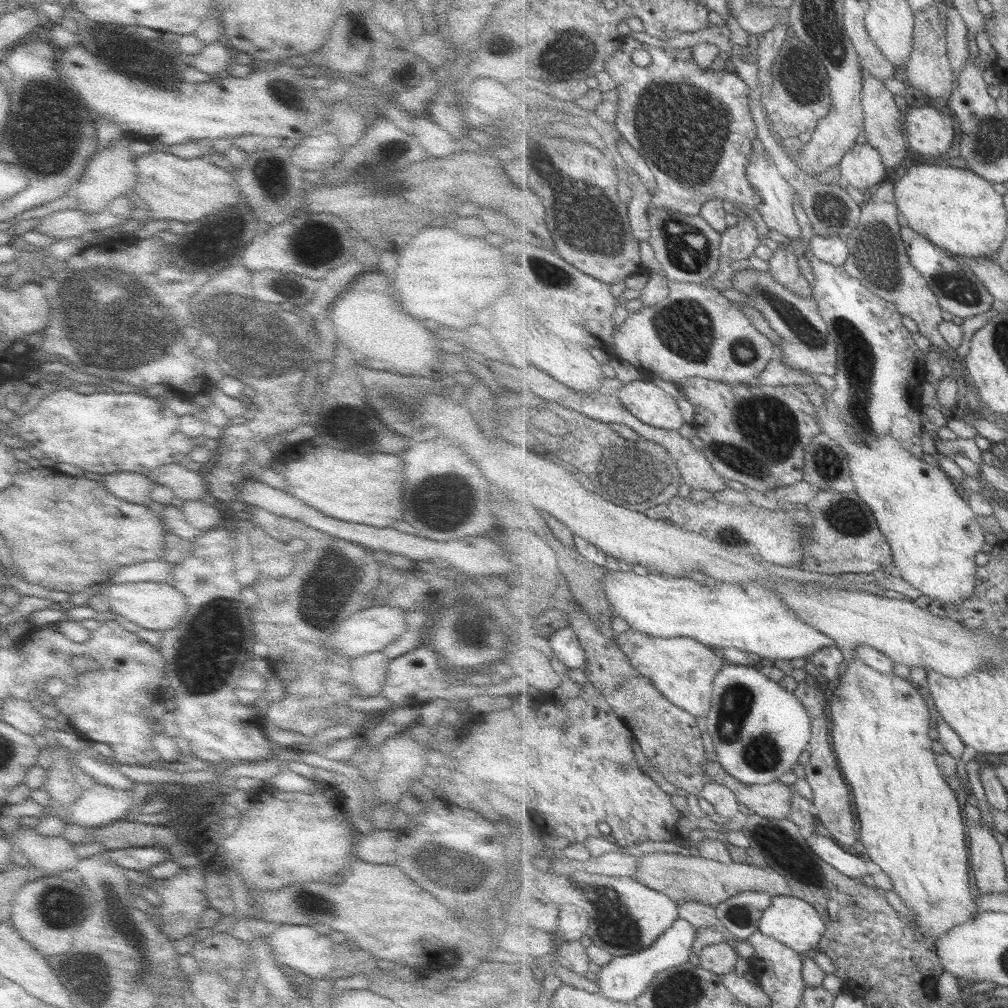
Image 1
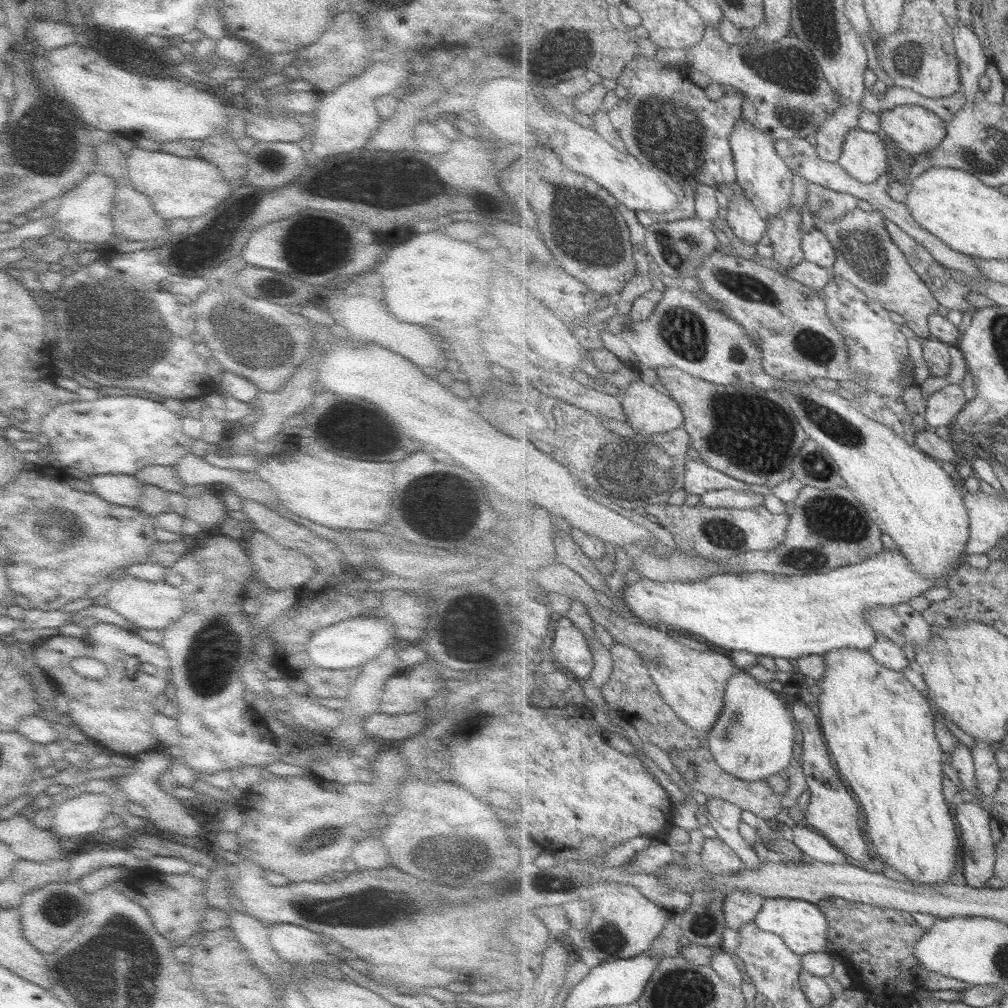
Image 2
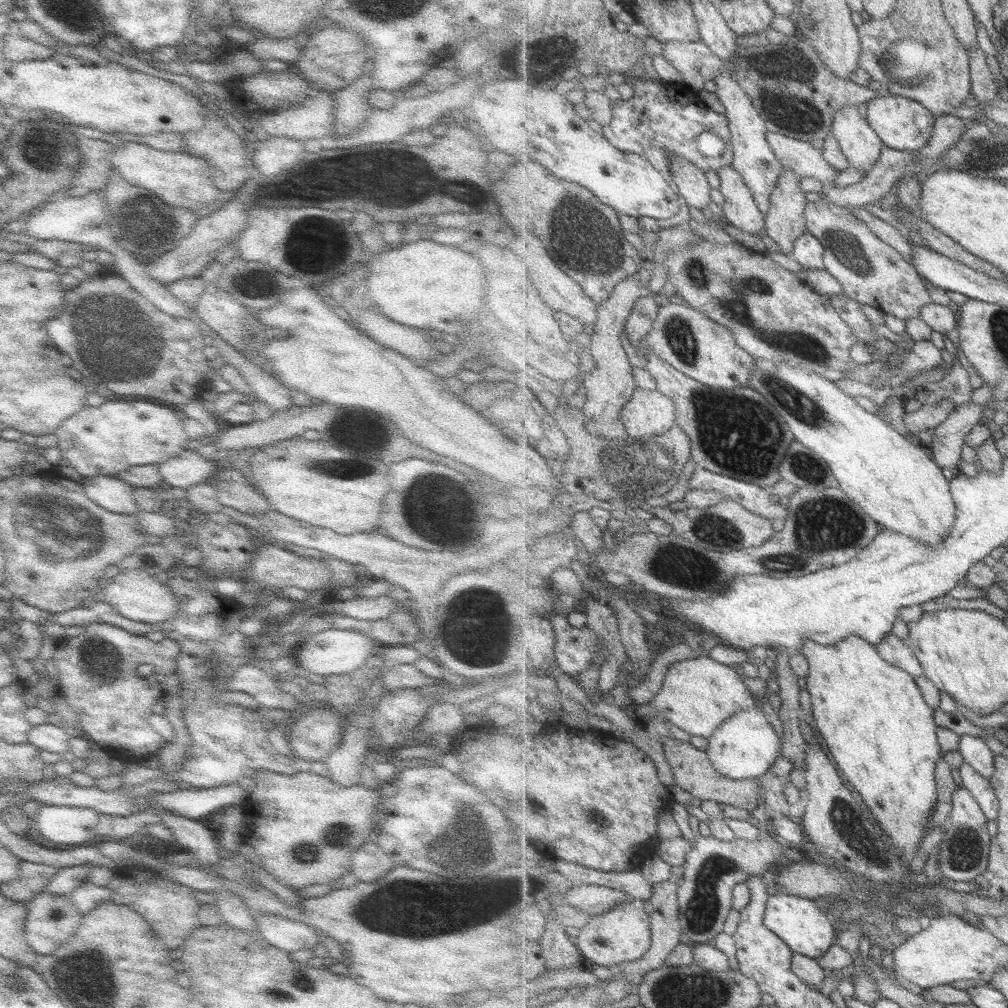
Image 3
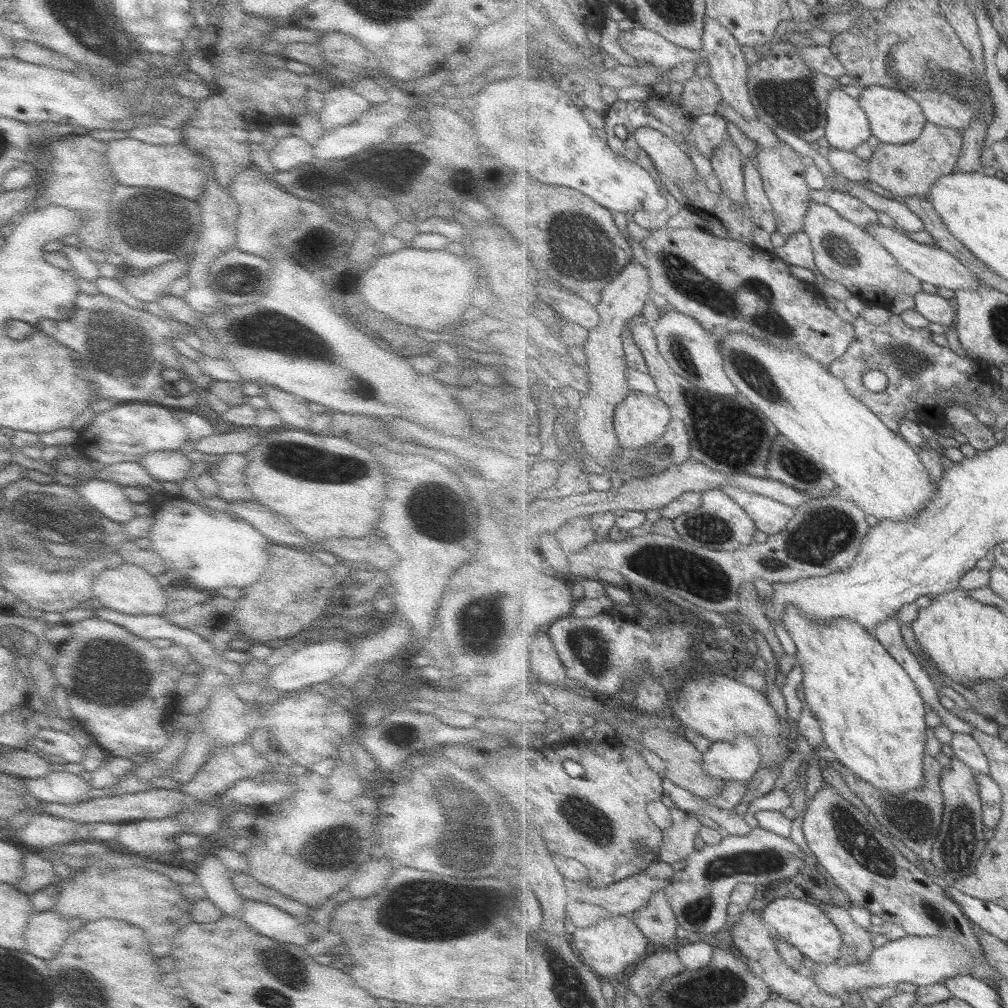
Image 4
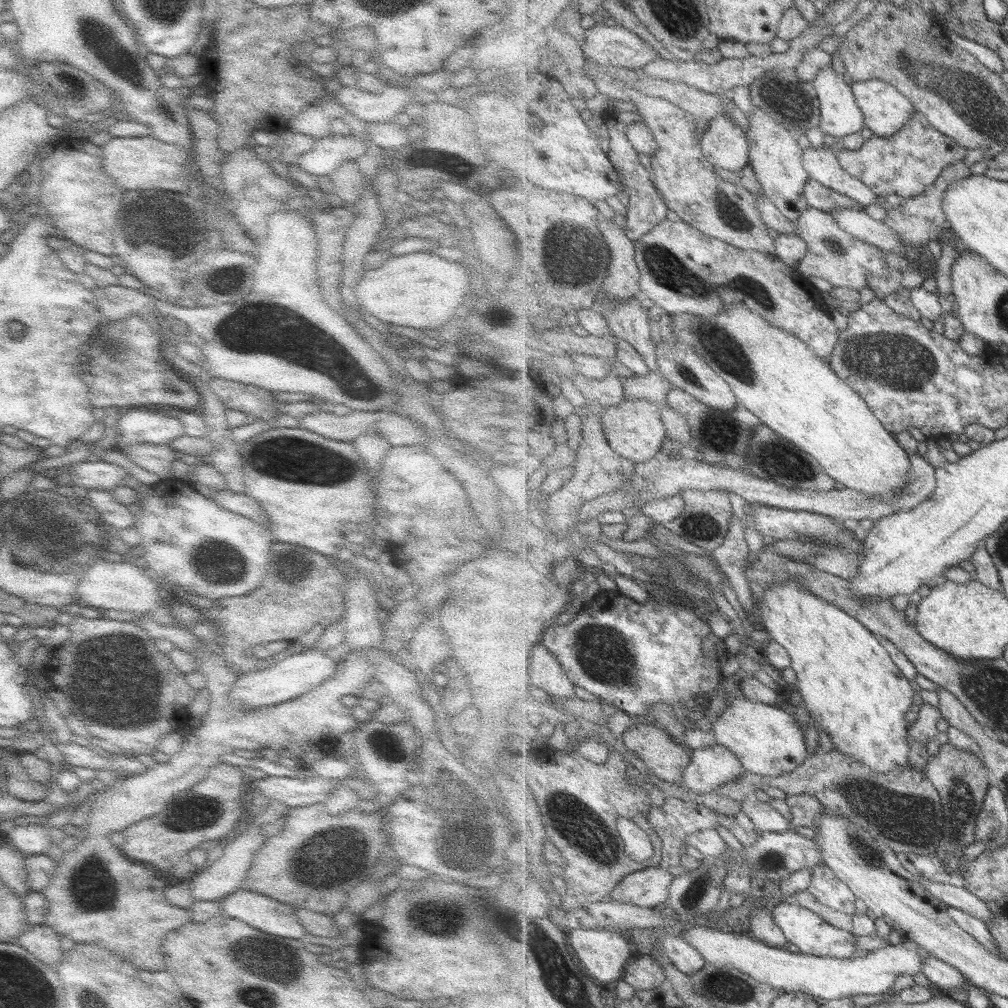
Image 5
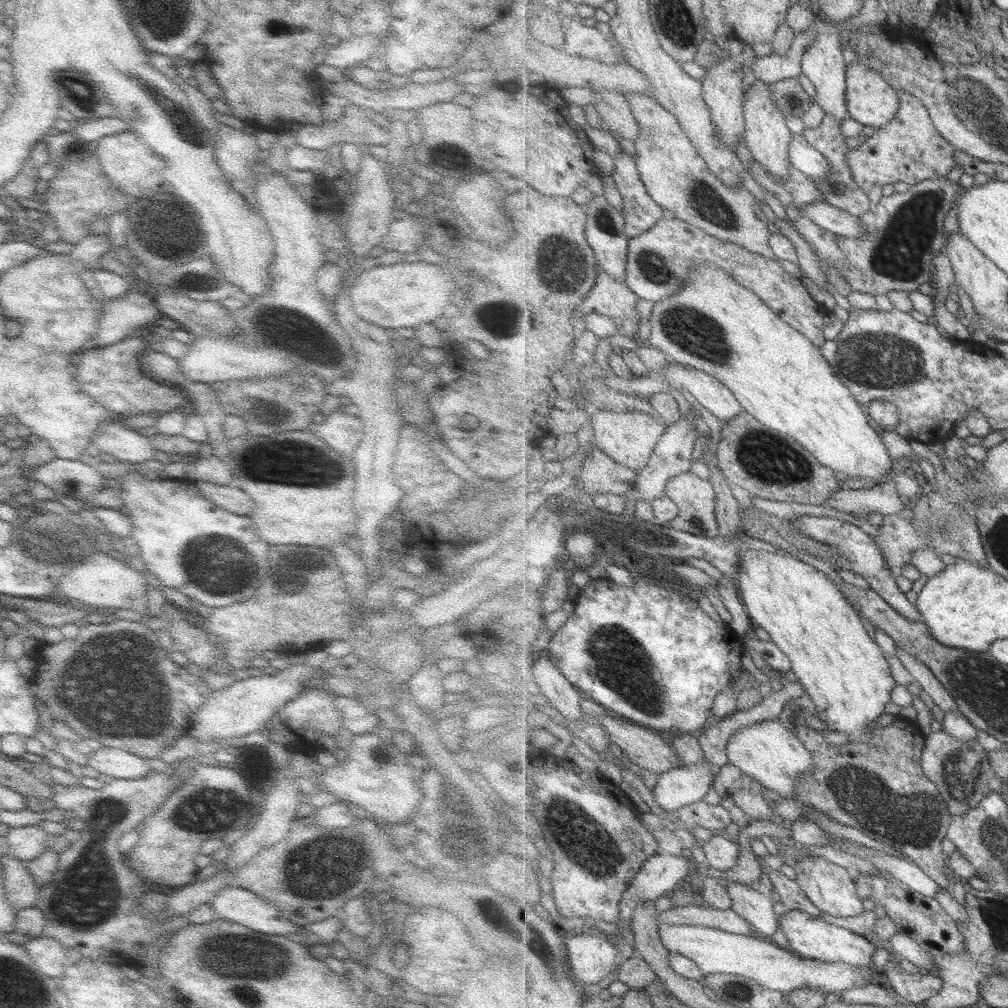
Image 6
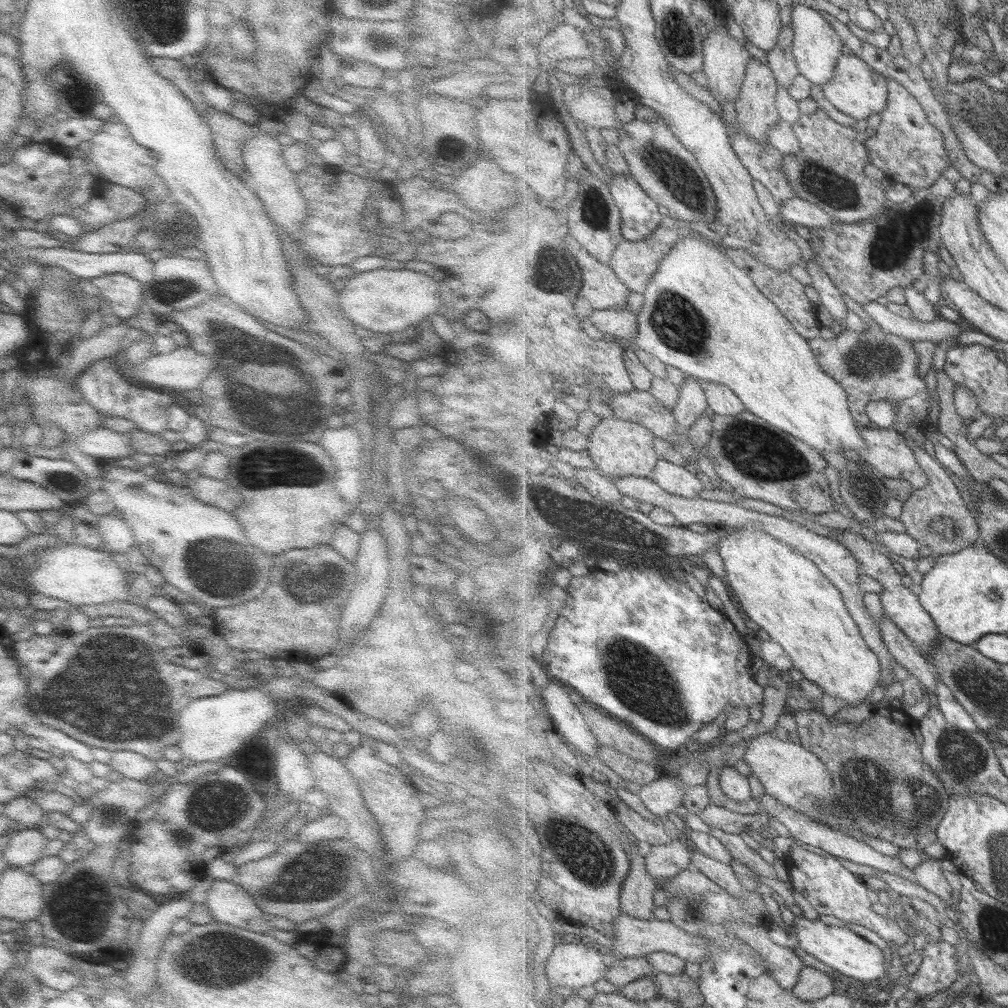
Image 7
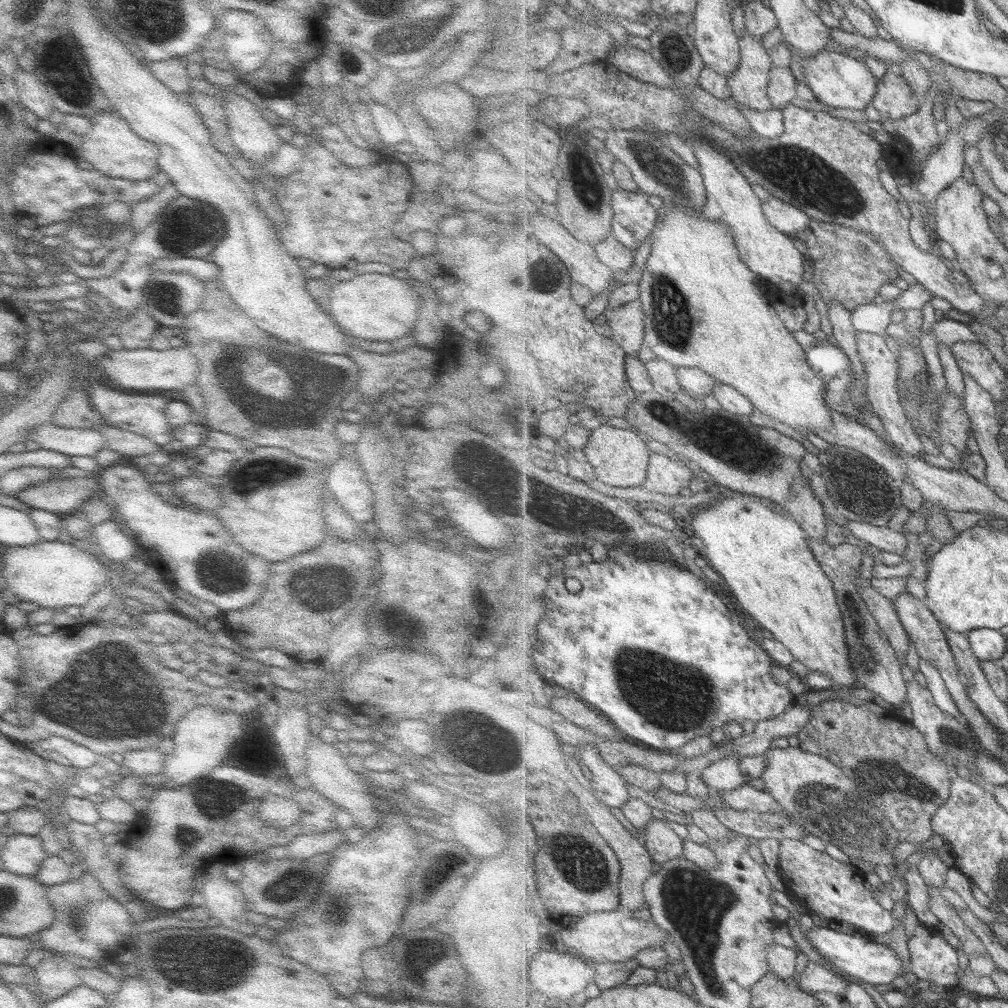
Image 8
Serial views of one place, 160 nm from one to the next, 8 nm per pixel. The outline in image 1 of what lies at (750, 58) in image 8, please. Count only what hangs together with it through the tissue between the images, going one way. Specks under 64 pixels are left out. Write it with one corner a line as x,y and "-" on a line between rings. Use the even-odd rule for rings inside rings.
778,244
778,250
768,264
770,275
785,285
785,288
801,296
812,296
812,284
802,275
799,258
793,254
791,246

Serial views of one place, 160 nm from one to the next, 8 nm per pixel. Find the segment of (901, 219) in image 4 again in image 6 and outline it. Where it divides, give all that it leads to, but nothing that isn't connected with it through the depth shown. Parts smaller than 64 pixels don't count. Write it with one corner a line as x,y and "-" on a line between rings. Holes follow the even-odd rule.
793,134
793,141
789,147
789,162
814,181
825,179
831,171
827,158
815,150
803,135

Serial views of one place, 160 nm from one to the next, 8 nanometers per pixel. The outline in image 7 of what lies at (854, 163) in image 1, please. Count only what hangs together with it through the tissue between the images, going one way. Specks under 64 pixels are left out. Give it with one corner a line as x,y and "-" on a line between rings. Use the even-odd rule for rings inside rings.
800,4
792,5
792,24
795,31
794,43
791,48
800,74
810,80
812,84
827,85
834,79
838,60
843,54
845,42
836,28
824,17
820,11

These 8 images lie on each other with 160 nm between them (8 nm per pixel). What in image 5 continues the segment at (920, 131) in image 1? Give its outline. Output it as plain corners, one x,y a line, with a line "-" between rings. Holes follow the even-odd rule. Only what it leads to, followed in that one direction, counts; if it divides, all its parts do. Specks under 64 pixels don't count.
882,80
853,81
852,92
864,113
865,124
877,137
897,134
917,112
907,96

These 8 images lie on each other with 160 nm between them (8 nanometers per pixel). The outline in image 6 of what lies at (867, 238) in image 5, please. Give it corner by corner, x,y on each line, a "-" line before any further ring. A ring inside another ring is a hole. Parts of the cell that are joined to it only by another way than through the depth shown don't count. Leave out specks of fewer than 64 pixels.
818,200
801,208
801,214
808,216
817,226
833,232
838,237
857,238
863,233
859,217
845,212
825,200

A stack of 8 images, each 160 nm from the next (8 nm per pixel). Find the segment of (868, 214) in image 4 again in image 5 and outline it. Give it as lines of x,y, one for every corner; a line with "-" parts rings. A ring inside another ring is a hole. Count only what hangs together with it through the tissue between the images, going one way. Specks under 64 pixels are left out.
812,179
805,185
804,195
810,207
818,208
828,213
835,212
838,208
864,210
864,206
853,200
853,198
845,196
840,192
835,192
835,190
827,188
819,181

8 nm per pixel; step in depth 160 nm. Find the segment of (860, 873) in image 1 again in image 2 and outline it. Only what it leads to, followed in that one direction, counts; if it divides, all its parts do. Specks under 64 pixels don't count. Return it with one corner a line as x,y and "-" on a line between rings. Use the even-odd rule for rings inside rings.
795,825
792,828
791,841
798,844
804,861
820,861
831,865
847,863
847,856
843,856
843,852
837,850
829,839
803,825

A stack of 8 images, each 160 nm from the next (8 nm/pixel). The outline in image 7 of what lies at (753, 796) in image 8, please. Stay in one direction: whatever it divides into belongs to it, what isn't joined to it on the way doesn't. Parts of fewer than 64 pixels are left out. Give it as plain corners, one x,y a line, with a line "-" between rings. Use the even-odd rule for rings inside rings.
764,794
762,797
755,798
760,805
763,805
765,814
777,819
781,822
790,832
791,838
802,846
806,846
810,849
815,849
820,853
828,854
834,858
843,858
859,865
875,868
876,870
882,870
886,873
898,874
911,881
916,878
914,869
908,868
901,860
896,858
889,858
877,852
873,843
868,843
865,839
859,838
859,836
851,836
843,832
838,831
830,826
821,824
816,820
813,820
810,816
796,811
794,808
785,806
782,802
779,802
776,798
773,798
769,794

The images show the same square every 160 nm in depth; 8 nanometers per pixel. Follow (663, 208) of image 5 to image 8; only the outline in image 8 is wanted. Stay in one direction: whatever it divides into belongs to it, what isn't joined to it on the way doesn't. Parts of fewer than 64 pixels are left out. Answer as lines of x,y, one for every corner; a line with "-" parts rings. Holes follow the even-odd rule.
616,188
612,194
614,208
613,236
636,251
652,235
659,222
657,209
641,191
629,192

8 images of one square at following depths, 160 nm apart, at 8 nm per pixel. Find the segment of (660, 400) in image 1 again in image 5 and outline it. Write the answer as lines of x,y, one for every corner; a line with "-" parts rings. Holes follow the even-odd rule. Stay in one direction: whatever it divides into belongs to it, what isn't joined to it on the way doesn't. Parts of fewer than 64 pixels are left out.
624,398
619,404
606,409
601,422
612,447
635,464
646,463
657,457
664,446
667,429
662,419
660,405
656,403

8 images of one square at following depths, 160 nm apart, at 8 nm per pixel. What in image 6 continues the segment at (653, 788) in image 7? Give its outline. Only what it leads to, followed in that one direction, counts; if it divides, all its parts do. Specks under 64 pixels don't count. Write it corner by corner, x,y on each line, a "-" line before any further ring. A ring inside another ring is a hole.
709,761
673,768
660,775
653,798
663,810
672,811
703,801
714,786
714,768

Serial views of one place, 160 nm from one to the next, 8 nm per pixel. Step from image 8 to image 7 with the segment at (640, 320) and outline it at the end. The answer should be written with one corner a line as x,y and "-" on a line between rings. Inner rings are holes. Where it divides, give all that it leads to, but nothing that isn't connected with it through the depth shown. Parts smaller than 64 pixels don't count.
609,308
595,310
590,316
591,322
605,334
610,334
616,340
633,348
634,338
638,333
638,315
626,308

